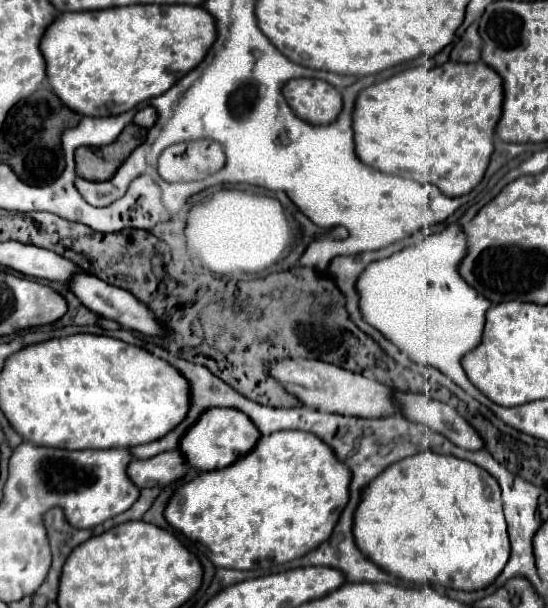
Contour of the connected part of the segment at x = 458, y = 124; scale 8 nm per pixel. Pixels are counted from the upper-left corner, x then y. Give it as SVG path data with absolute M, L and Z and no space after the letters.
M446 61L434 69L412 67L380 83L362 89L352 111L352 131L358 159L378 171L432 183L448 197L460 197L472 191L488 167L494 151L494 127L502 111L502 79L482 61L454 63Z

